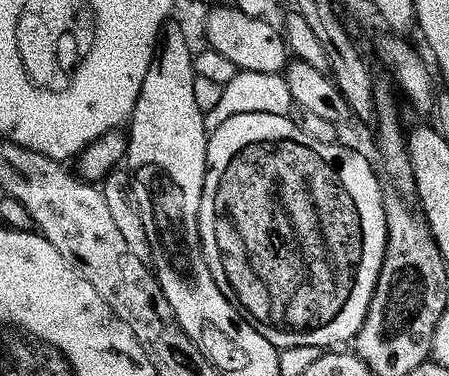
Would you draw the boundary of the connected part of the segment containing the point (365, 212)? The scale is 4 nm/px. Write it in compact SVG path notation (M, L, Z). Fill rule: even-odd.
M241 112L241 116L229 116L225 124L210 131L207 139L207 174L203 177L203 191L199 205L199 241L201 258L207 263L209 272L221 288L221 292L243 314L269 344L277 348L295 345L315 345L335 348L338 342L350 343L367 315L371 297L377 284L379 269L383 263L383 253L387 247L387 208L385 193L379 187L380 175L376 167L363 154L346 150L340 144L321 144L305 136L301 128L286 114L269 112Z

